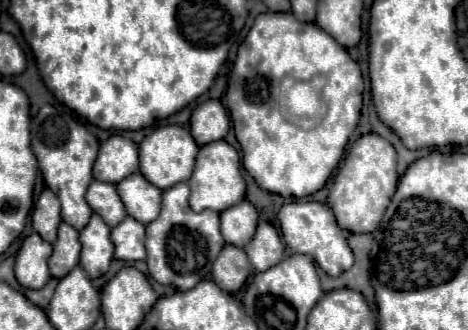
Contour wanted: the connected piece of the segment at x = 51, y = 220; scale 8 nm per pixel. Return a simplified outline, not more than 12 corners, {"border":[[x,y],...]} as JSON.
{"border":[[44,190],[32,210],[32,230],[56,242],[60,202]]}

